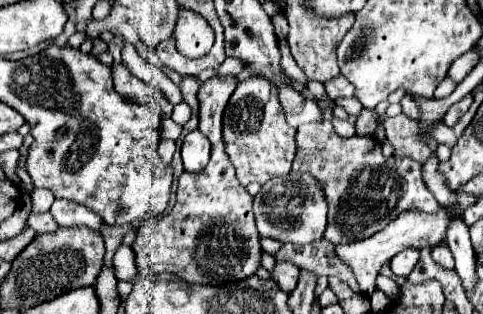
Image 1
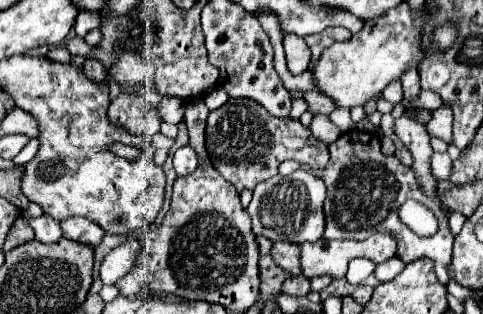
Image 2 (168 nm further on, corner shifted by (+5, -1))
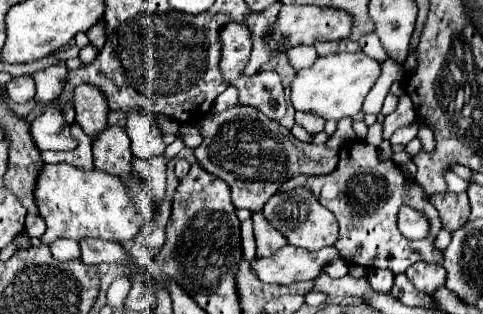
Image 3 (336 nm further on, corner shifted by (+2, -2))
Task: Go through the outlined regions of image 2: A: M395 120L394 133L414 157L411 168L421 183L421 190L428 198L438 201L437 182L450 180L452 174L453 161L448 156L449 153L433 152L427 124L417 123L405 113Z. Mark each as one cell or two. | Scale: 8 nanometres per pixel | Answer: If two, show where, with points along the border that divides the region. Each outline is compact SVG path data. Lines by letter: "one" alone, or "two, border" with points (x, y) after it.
A: two, border (433, 152), (430, 155), (428, 164), (437, 181)

